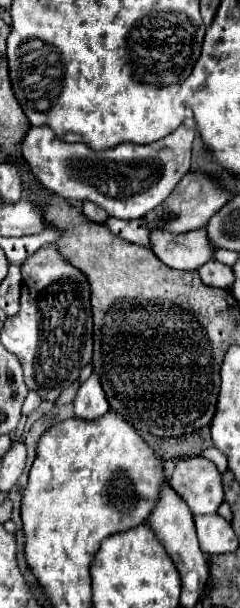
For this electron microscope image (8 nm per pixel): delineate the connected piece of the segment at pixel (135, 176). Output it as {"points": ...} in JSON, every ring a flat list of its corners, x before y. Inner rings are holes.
{"points":[[30,125,22,141,22,157,46,191,64,199,98,203,110,217,138,219,158,207,190,171,192,141,194,131,180,125,150,145,118,143,118,147,94,151,86,143,62,143,46,125]]}

